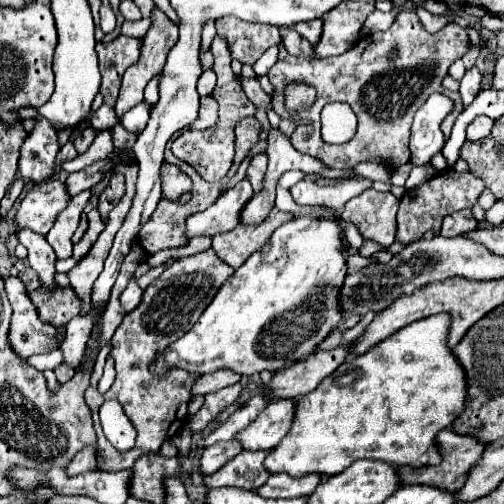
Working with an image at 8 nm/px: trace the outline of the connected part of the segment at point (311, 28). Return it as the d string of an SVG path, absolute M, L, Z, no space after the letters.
M309 21L309 23L299 23L299 25L293 25L293 29L297 33L301 33L311 45L315 45L321 37L321 27L323 27L323 21Z

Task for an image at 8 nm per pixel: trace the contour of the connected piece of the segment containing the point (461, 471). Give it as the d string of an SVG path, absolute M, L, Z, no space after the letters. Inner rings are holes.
M445 427L439 431L439 435L435 437L435 445L437 445L443 461L437 467L423 467L423 469L399 467L397 473L399 473L401 485L429 485L429 487L437 487L441 491L453 493L463 487L471 465L475 465L475 461L479 461L479 453L483 453L483 449L485 449L485 445L479 445L479 441L475 441L475 437L459 437L459 435L455 435L455 431L451 427Z

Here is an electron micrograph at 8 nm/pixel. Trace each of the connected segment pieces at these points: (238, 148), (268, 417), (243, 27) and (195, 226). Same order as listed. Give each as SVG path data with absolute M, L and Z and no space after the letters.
M245 117L239 121L239 125L235 125L235 158L227 178L236 174L241 161L247 157L249 149L259 141L261 131L263 131L263 127L255 117Z
M271 401L251 425L241 429L235 439L245 451L267 451L273 449L291 425L295 401Z
M221 17L215 21L217 33L227 37L231 45L231 55L241 63L253 65L271 45L279 45L279 27L247 23L237 17Z
M243 179L239 185L223 193L209 209L187 217L187 235L217 235L235 229L239 225L241 211L247 201L253 197L253 189L249 179Z

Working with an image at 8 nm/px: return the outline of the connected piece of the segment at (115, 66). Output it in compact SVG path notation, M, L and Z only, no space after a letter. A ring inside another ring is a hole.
M121 35L111 43L97 43L95 49L99 57L99 69L103 75L101 93L105 95L105 103L114 107L125 69L139 59L141 41L135 37Z

